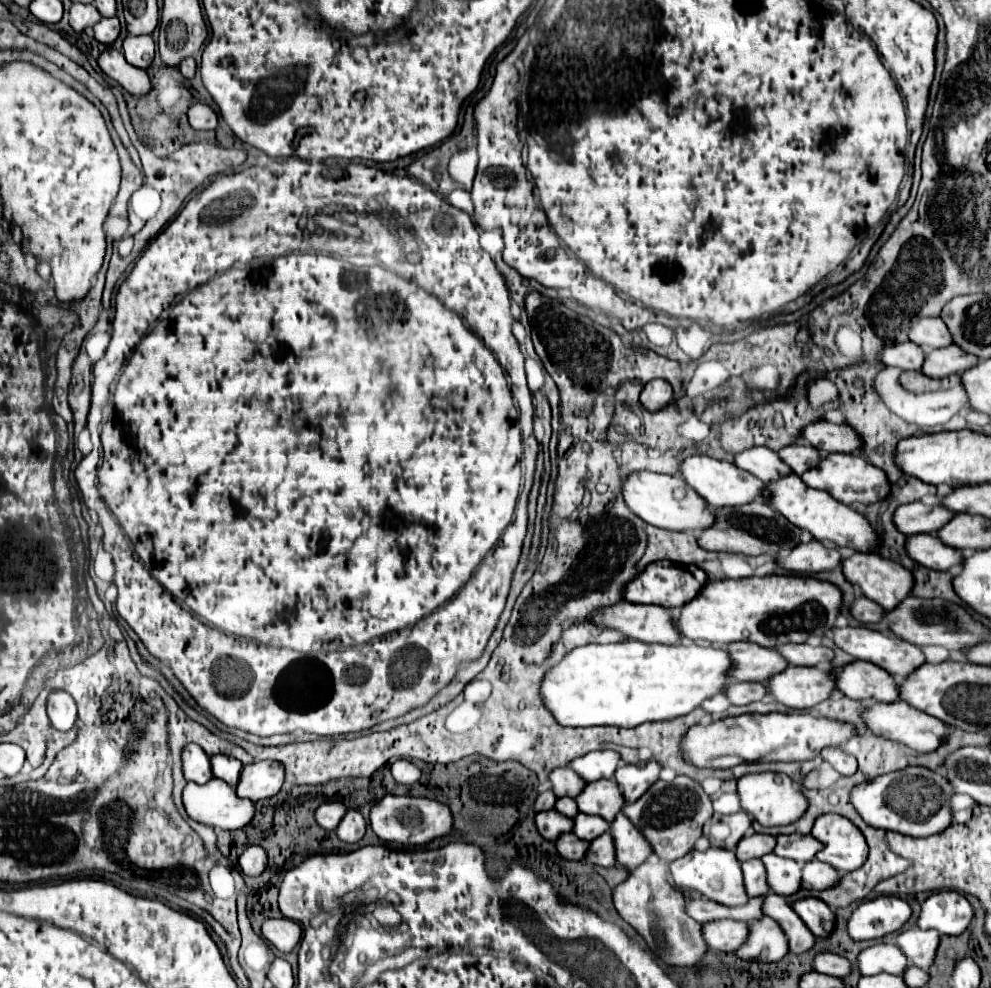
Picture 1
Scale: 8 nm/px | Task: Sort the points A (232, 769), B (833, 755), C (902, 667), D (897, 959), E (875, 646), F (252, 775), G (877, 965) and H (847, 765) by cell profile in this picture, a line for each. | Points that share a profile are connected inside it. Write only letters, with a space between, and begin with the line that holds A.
A
B H
C E
D G
F

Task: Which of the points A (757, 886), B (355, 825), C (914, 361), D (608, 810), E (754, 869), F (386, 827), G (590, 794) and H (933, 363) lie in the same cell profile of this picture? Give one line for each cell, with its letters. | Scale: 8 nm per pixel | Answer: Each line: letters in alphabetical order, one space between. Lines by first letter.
A E
B
C
D G
F
H

